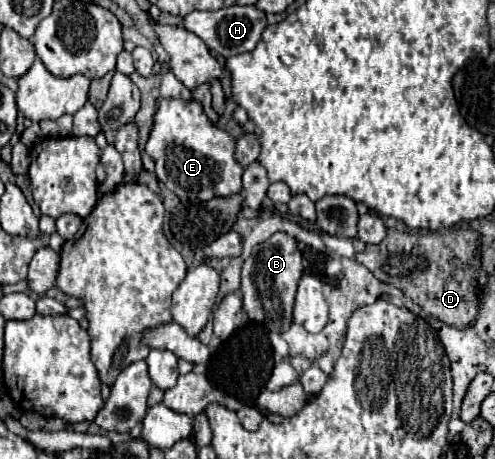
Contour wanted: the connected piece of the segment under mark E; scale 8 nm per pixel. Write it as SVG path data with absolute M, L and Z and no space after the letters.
M160 99L156 119L154 119L154 129L152 129L150 139L146 143L146 153L156 163L156 177L170 191L174 191L180 199L210 201L212 197L236 195L242 189L242 171L244 169L234 159L234 141L226 131L210 125L200 101L182 103L182 99Z

